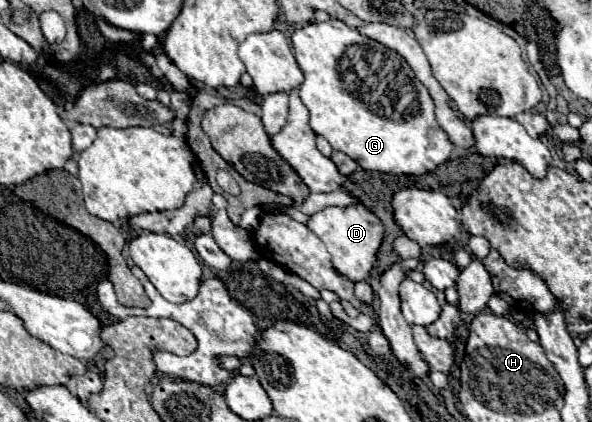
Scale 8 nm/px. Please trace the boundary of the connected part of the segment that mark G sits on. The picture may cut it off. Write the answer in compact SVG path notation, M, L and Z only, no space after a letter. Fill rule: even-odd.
M341 20L313 22L299 28L291 36L293 52L297 52L299 68L305 76L301 84L301 100L309 110L309 124L315 134L329 140L333 150L351 156L363 170L377 170L385 174L407 174L421 176L437 170L451 158L455 144L449 140L445 130L435 118L435 106L429 90L415 78L409 64L391 48L361 36ZM361 44L361 46L351 46ZM409 78L417 92L421 92L421 110L413 118L399 121L384 117L381 104L365 102L363 92L373 94L375 88L385 88L391 82L403 82ZM361 100L361 102L357 102ZM365 106L369 110L365 110Z

